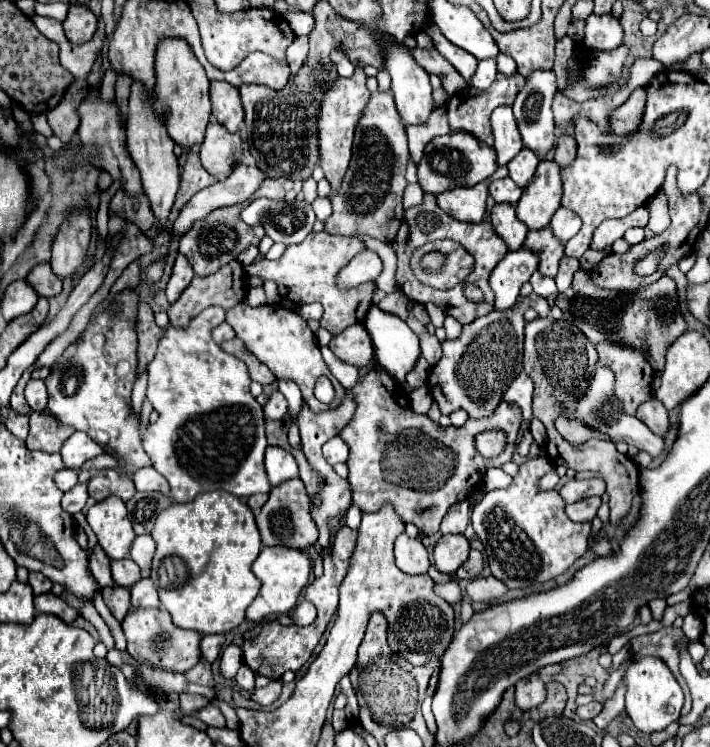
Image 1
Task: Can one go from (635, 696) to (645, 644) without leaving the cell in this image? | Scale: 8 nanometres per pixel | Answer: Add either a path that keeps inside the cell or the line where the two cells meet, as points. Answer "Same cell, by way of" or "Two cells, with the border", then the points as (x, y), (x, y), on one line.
Two cells, with the border (630, 659), (639, 661), (644, 657), (657, 657), (667, 665), (667, 668), (674, 674), (676, 681), (680, 684), (684, 694), (681, 716)

